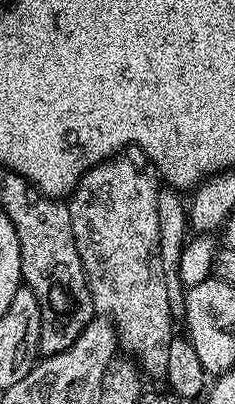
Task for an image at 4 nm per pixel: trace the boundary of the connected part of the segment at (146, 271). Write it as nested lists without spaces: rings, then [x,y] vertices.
[[[112,157],[98,163],[93,169],[89,169],[81,177],[81,181],[75,186],[74,191],[69,196],[69,206],[71,208],[71,224],[73,225],[73,237],[77,245],[77,253],[81,257],[83,272],[87,278],[87,288],[91,290],[91,306],[100,316],[106,317],[110,324],[115,328],[115,335],[118,339],[118,346],[126,352],[130,358],[139,364],[140,368],[148,376],[162,376],[165,372],[165,361],[169,358],[169,341],[176,334],[173,322],[173,316],[169,309],[169,293],[165,289],[165,277],[163,276],[163,266],[159,256],[159,226],[157,225],[157,197],[160,188],[155,187],[155,183],[139,167],[134,167],[129,160],[124,157]]]

